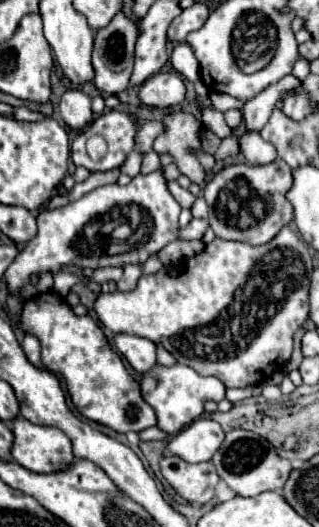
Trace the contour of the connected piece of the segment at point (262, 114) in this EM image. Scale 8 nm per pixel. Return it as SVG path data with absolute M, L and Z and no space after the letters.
M285 75L279 83L263 89L259 95L255 95L253 99L245 101L243 111L245 111L245 127L249 133L253 131L261 131L265 127L265 123L269 121L277 99L281 99L281 95L285 91L291 91L299 85L299 81L293 75Z

